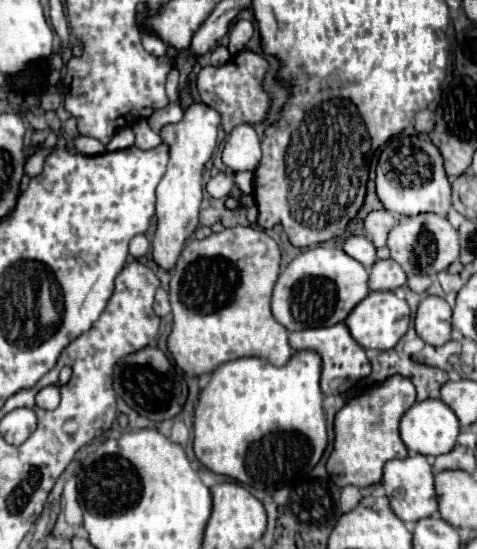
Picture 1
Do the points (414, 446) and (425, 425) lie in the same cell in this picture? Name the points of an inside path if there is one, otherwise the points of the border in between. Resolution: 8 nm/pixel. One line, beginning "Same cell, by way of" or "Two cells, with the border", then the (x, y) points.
Same cell, by way of (416, 429)

